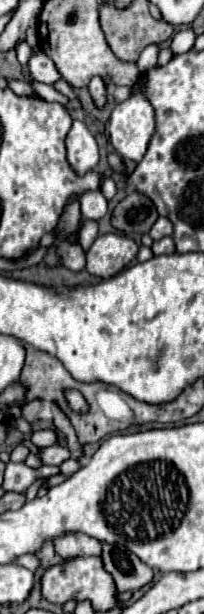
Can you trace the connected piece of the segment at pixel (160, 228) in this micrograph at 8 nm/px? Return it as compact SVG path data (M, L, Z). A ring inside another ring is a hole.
M158 218L154 228L150 230L150 236L152 236L152 240L160 240L164 236L172 236L172 232L174 232L172 230L172 222L168 218Z

